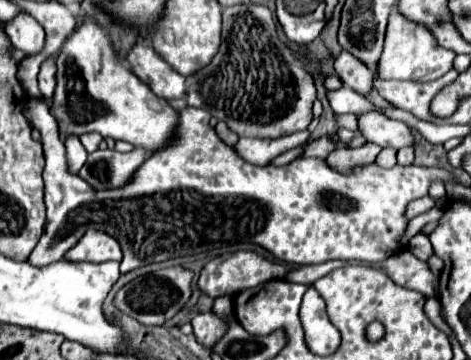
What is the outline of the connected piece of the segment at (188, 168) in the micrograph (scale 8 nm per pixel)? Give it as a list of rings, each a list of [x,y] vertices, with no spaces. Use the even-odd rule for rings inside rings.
[[[31,99],[24,115],[34,128],[41,133],[41,143],[45,151],[43,183],[45,183],[45,207],[47,223],[37,247],[29,255],[29,263],[35,267],[51,265],[59,261],[65,251],[69,251],[75,241],[79,241],[89,227],[95,227],[119,241],[123,251],[121,273],[129,273],[137,267],[167,261],[173,257],[197,255],[209,249],[227,247],[229,243],[255,243],[271,251],[279,261],[293,265],[317,265],[331,259],[359,259],[359,261],[385,261],[387,257],[401,251],[401,237],[407,229],[409,219],[405,217],[407,203],[427,195],[433,179],[455,179],[453,173],[433,167],[401,167],[391,169],[379,167],[377,163],[353,167],[351,173],[341,173],[327,165],[325,159],[297,159],[285,167],[259,167],[243,161],[229,145],[225,145],[215,129],[209,125],[209,113],[205,109],[185,107],[179,113],[179,123],[175,127],[169,143],[151,153],[143,165],[133,173],[127,185],[117,189],[95,191],[87,181],[73,175],[67,167],[65,145],[59,139],[57,121],[49,115],[49,107],[43,99]]]

